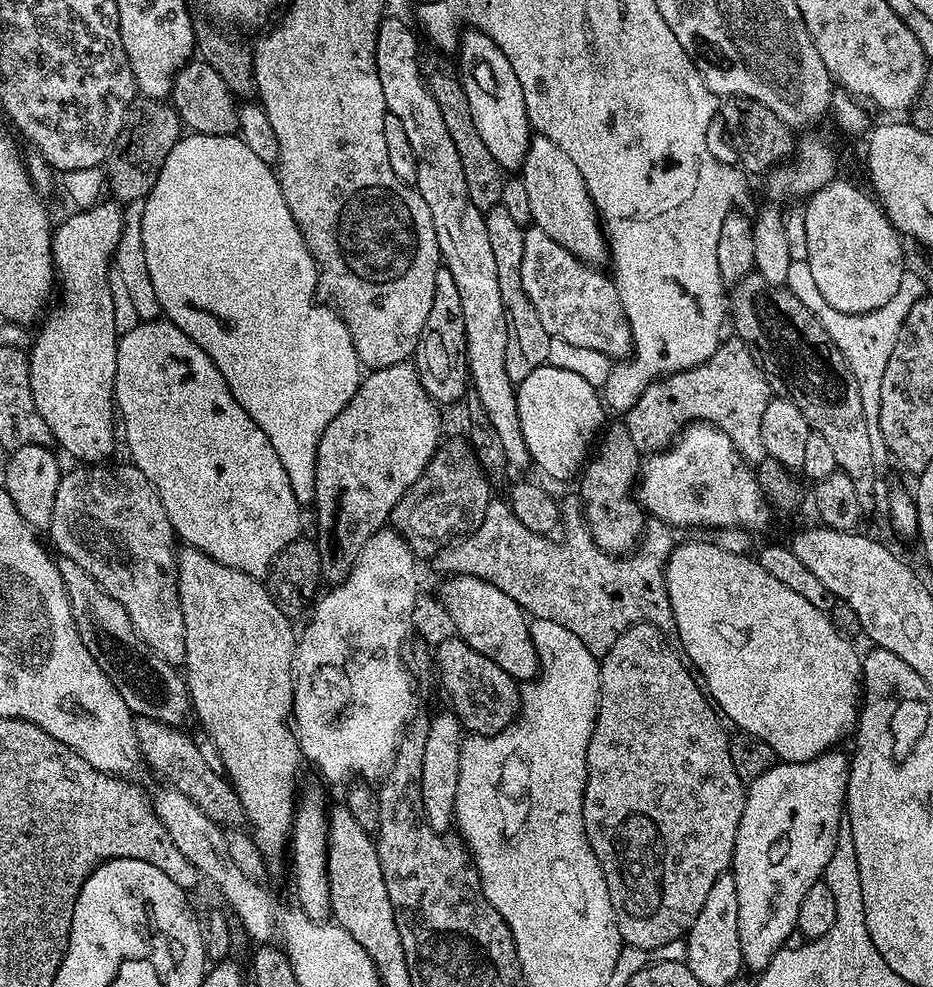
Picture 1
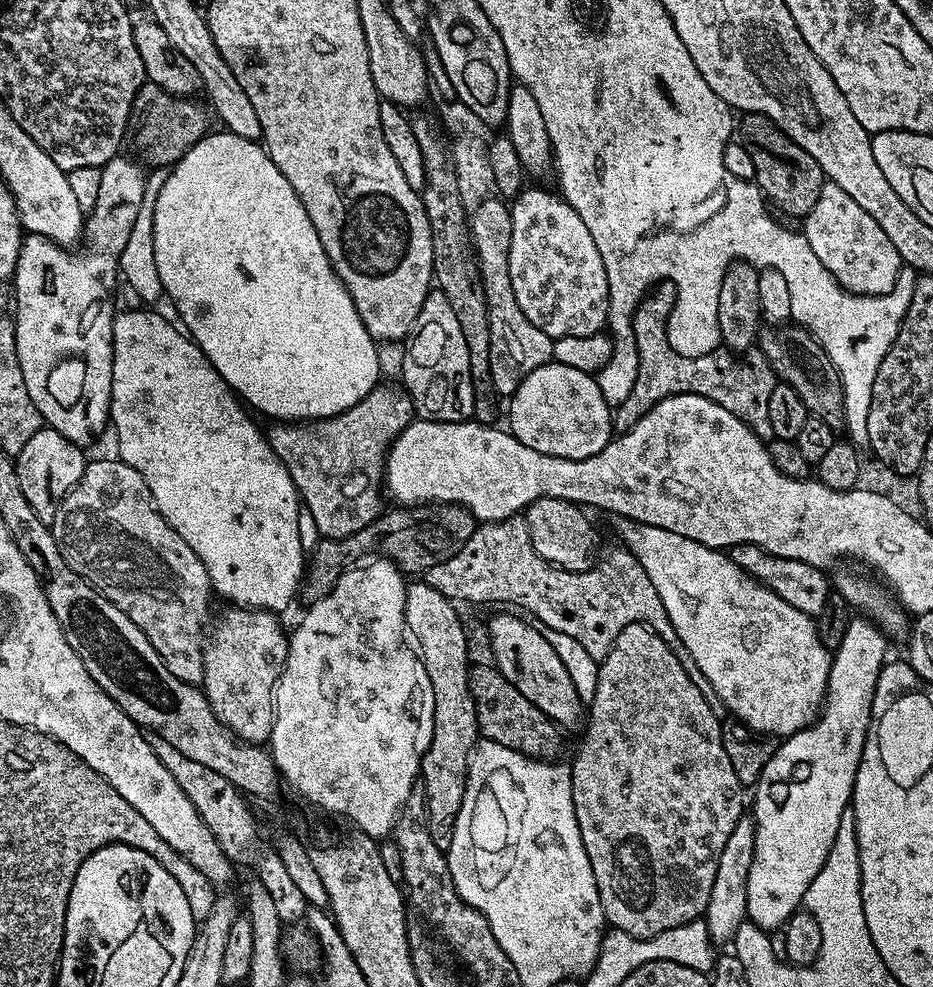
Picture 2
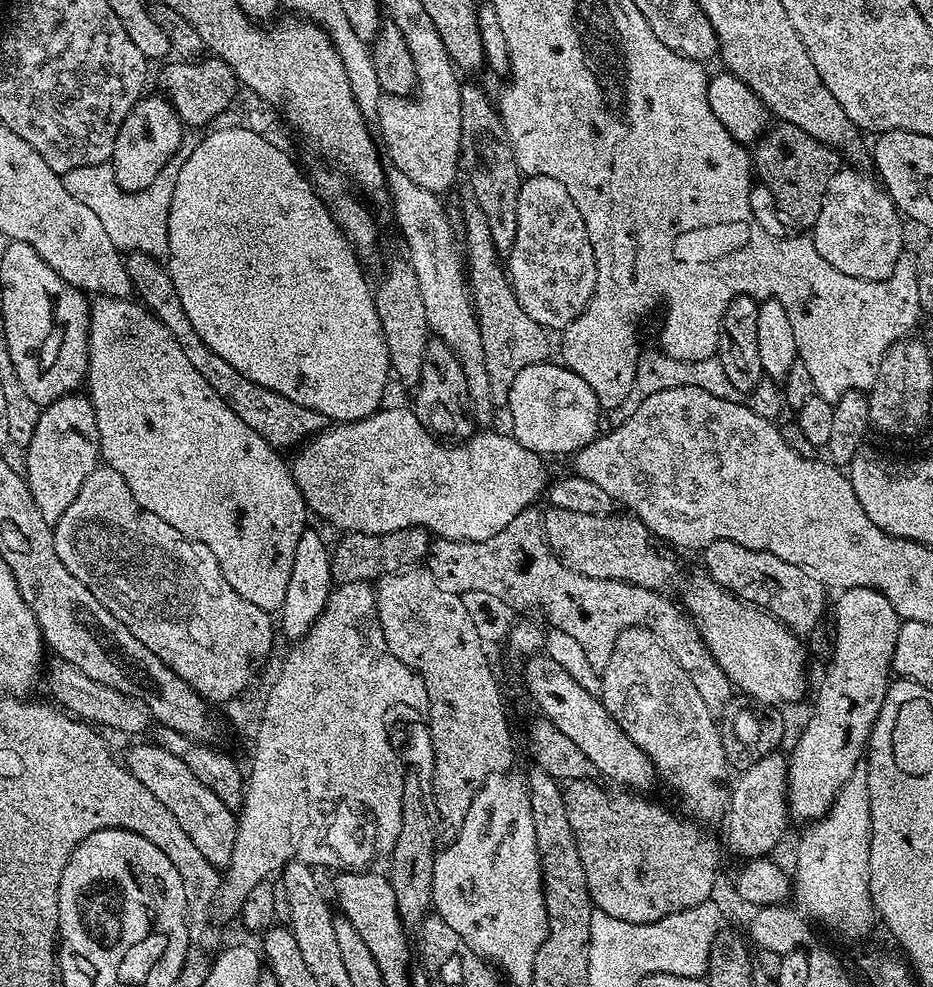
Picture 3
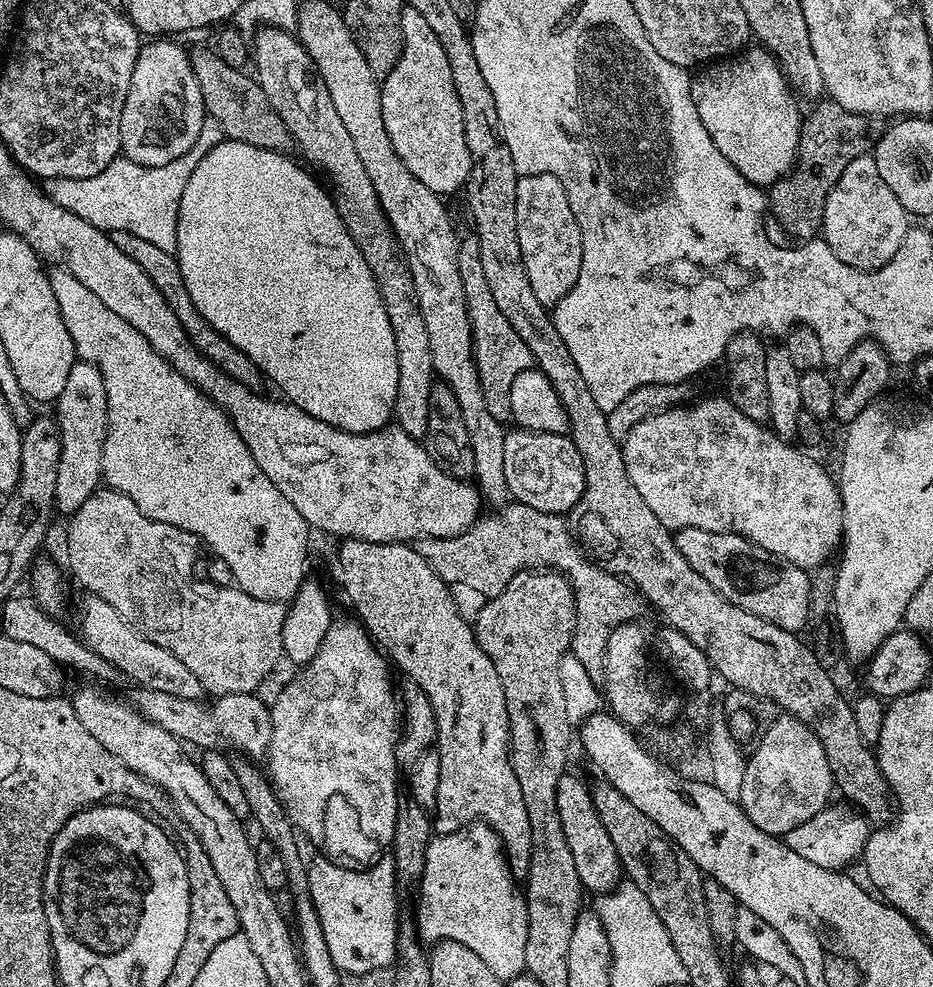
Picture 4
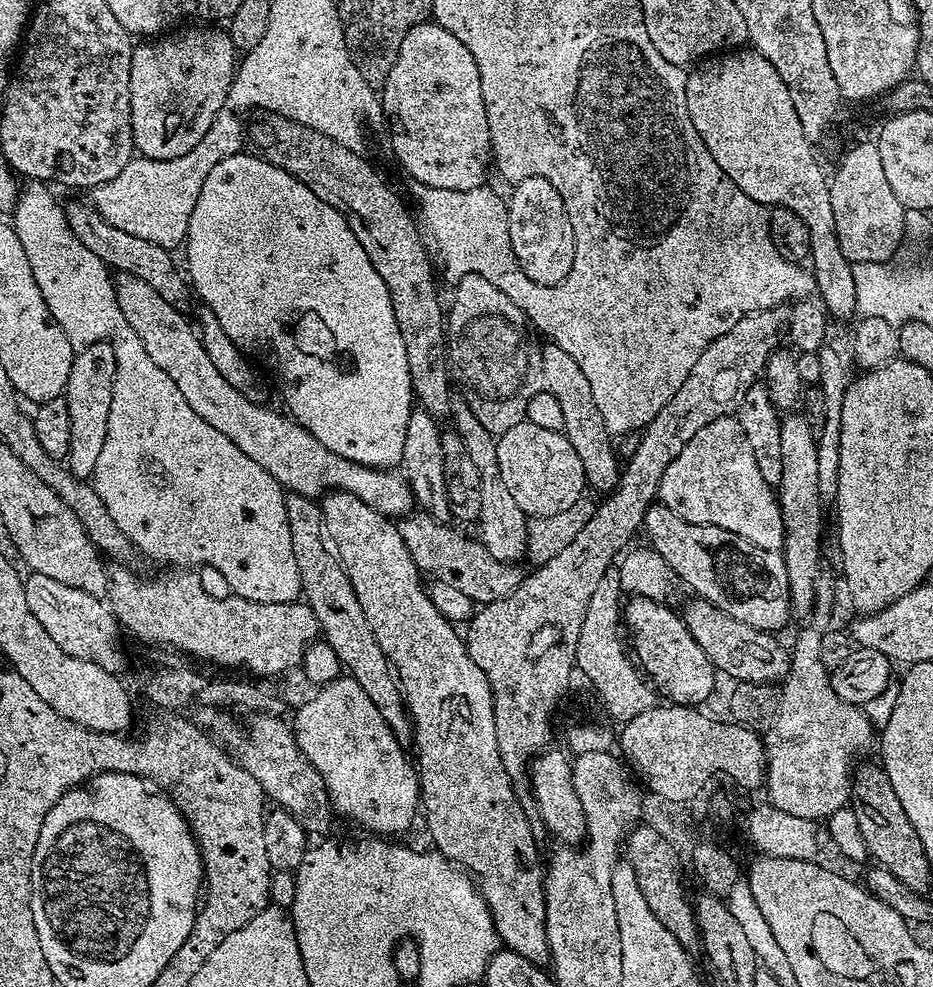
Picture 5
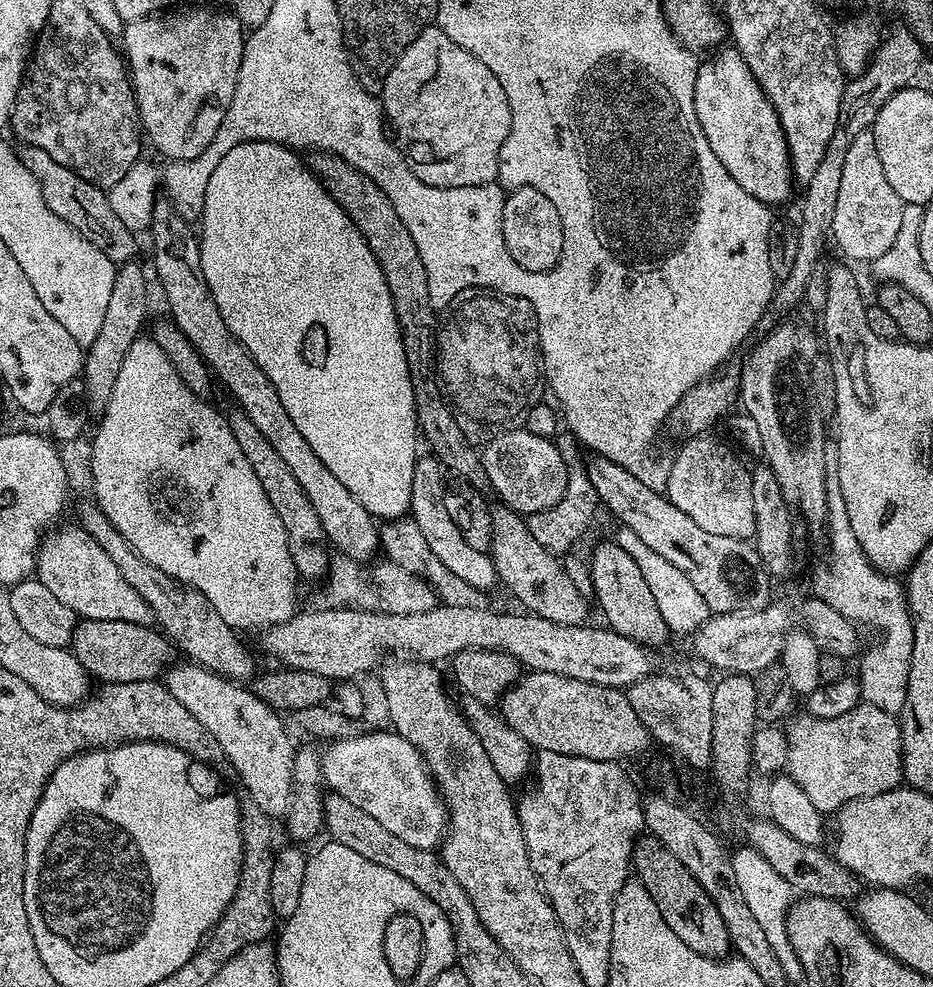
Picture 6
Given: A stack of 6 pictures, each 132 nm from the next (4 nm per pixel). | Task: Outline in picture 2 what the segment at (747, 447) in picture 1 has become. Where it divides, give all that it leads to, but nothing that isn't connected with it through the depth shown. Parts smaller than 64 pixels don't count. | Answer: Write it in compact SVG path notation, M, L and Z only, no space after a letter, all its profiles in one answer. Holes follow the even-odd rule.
M662 280L637 303L636 311L632 314L632 333L640 364L636 368L630 394L626 394L624 401L615 405L615 427L620 430L633 428L662 398L693 392L718 402L718 406L726 406L730 414L742 418L742 422L746 422L746 426L750 426L760 440L767 442L773 439L770 426L770 390L774 390L778 381L768 361L760 354L748 354L741 358L723 346L698 358L686 358L678 354L678 350L670 346L667 329L670 298L675 295L676 285L670 280Z

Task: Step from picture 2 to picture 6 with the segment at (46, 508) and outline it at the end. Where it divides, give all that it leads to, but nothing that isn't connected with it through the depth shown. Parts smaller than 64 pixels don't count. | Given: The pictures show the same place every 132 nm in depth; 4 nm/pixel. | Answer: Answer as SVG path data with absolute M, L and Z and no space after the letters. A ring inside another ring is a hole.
M129 262L117 267L114 290L110 290L110 303L106 305L106 318L102 318L102 330L98 330L92 344L86 349L82 379L88 391L86 399L96 410L103 410L108 404L114 378L118 378L118 370L122 370L122 358L126 358L132 343L141 339L140 327L148 316L148 280L138 265Z

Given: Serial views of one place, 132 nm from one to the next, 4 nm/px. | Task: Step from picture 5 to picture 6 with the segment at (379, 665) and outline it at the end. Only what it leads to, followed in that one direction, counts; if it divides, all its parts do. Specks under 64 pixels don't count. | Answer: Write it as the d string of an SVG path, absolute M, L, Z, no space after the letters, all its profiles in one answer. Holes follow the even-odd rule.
M239 410L233 412L234 414L228 416L228 425L242 454L246 454L246 459L250 461L250 467L254 469L258 482L262 482L262 490L266 490L270 506L274 506L278 518L282 518L282 526L286 526L290 558L294 558L297 577L322 580L330 570L330 555L328 556L330 548L324 538L322 522L318 522L318 514L314 506L310 506L310 498L306 498L306 490L298 486L293 472L287 468L286 462L282 462L282 458L274 451L274 446L270 446L270 441L259 432L258 426L254 426L254 422L250 422L250 418L246 418L244 412Z

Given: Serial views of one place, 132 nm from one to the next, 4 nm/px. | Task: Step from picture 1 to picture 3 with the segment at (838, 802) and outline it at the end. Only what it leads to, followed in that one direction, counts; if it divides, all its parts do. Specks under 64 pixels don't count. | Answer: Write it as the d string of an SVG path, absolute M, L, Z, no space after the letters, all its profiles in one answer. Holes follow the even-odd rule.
M846 588L839 593L840 596L836 600L836 609L834 615L836 617L836 645L834 646L834 654L831 660L827 661L824 672L824 681L820 684L820 689L816 692L816 705L812 708L812 717L808 720L808 725L800 732L800 737L796 740L792 752L787 753L788 758L788 811L791 819L804 820L803 822L811 822L820 820L830 810L830 806L834 802L834 798L838 794L838 790L842 786L842 782L846 782L846 778L850 778L850 774L854 774L854 766L862 763L862 757L865 755L868 747L868 739L872 736L872 727L878 718L878 714L882 710L882 702L886 702L886 690L890 683L890 677L893 675L892 659L894 658L894 642L898 642L898 630L902 623L898 613L894 610L894 606L890 606L890 602L886 602L886 598L880 592L874 591L873 588Z

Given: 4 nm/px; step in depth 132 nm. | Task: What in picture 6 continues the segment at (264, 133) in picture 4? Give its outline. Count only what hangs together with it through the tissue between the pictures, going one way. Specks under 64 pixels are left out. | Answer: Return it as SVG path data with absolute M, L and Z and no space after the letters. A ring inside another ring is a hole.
M313 151L311 156L312 172L324 183L324 189L328 191L330 198L334 198L334 202L338 202L338 206L342 206L342 210L346 210L346 214L358 226L370 250L374 250L374 258L378 258L382 274L386 274L386 286L390 286L390 298L394 298L394 314L398 318L406 350L406 362L414 390L416 426L423 443L425 440L432 447L429 448L431 455L435 456L453 477L470 482L474 490L491 493L492 483L484 469L481 453L477 445L471 444L466 434L462 434L462 426L458 426L452 408L445 400L438 383L434 367L438 316L430 306L430 286L426 282L426 270L422 266L422 258L418 258L414 238L410 238L406 226L402 226L402 218L394 214L390 198L386 198L386 194L382 194L379 186L370 182L366 174L328 152Z

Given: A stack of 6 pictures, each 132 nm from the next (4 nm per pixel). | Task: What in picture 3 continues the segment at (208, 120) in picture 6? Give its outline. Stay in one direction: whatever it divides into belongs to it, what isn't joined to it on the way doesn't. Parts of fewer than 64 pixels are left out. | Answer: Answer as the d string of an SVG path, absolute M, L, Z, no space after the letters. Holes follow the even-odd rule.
M145 95L126 114L122 126L118 130L118 138L114 142L111 165L116 175L118 186L124 192L140 192L154 182L158 170L170 162L170 158L178 150L184 140L186 128L178 114L163 95Z

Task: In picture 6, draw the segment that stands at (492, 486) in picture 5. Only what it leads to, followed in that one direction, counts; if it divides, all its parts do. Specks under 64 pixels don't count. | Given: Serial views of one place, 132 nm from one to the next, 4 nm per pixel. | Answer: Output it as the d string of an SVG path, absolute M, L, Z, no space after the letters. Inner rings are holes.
M492 508L492 547L490 555L496 567L496 577L516 595L521 609L531 615L541 616L550 622L566 626L583 624L588 617L589 597L580 593L572 576L563 568L561 557L555 556L538 538L534 538L529 521L513 508ZM588 599L588 600L587 600Z

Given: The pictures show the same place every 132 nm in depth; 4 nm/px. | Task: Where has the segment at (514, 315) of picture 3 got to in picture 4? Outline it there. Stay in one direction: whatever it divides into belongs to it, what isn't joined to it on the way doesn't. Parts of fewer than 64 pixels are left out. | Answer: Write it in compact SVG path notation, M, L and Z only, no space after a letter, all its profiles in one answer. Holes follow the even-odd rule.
M472 234L460 240L458 274L462 274L462 290L466 293L466 310L472 327L478 382L482 382L482 398L486 402L486 410L490 410L490 414L494 414L494 418L501 422L508 422L512 420L510 386L514 386L514 378L518 378L518 374L533 367L534 361L526 342L518 338L514 326L506 322L502 310L498 310L494 298L490 295L490 286L486 283L485 272L482 271L482 254L478 254L479 245Z

